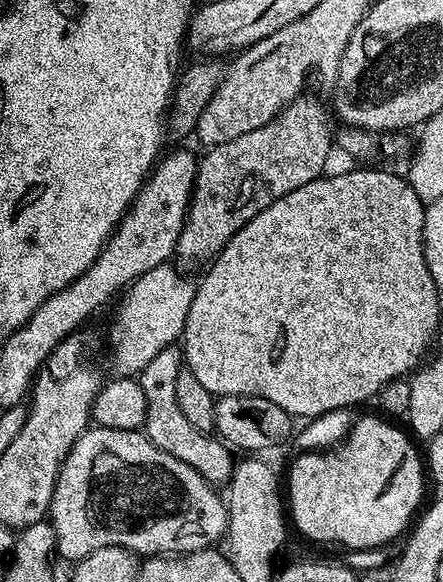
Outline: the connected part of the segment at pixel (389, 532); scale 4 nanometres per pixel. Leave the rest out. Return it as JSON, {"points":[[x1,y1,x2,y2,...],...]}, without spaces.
{"points":[[374,415,355,418,350,431,337,446,326,450,307,450,299,454,299,459,291,465,288,511,293,526,295,523,308,538,319,539,322,543,339,543,342,549,378,547,395,542,411,526,419,510,418,502,422,499,424,459,422,455,418,456,415,440,405,430,402,432,400,428,393,427,389,418]]}

